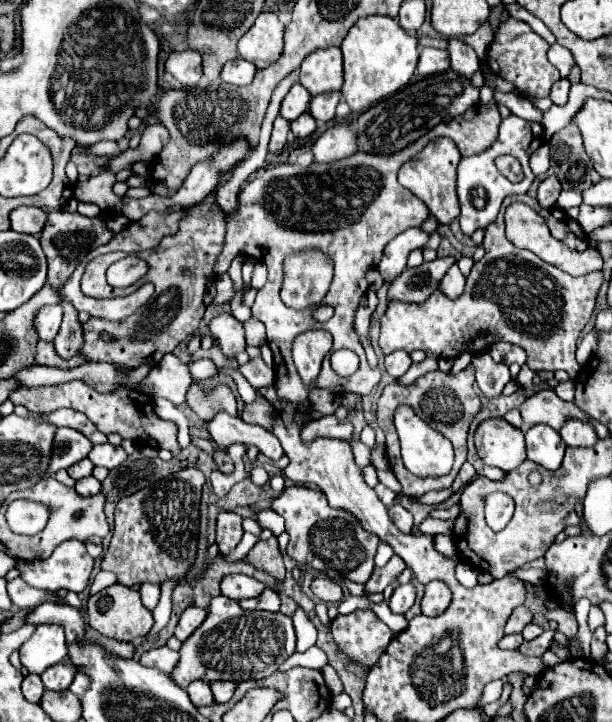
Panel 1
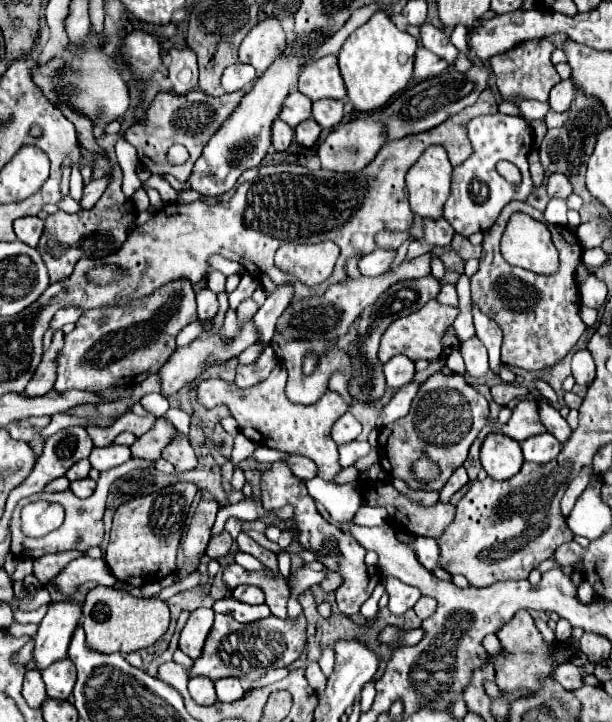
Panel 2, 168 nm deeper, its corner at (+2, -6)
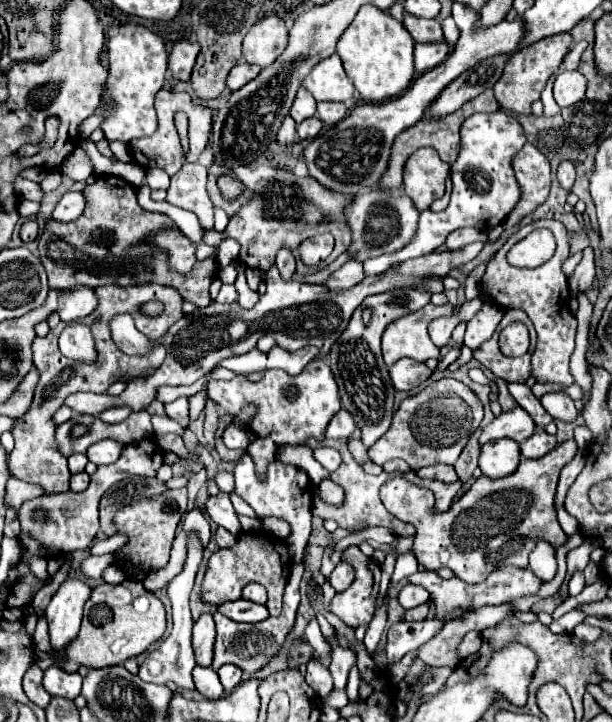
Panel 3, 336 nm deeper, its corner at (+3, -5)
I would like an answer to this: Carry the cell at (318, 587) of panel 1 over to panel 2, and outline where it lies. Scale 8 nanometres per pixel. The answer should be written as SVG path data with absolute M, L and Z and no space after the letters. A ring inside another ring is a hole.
M328 572L328 576L320 582L320 588L324 590L324 594L332 594L332 592L340 586L340 582L342 582L340 574L336 574L336 572Z

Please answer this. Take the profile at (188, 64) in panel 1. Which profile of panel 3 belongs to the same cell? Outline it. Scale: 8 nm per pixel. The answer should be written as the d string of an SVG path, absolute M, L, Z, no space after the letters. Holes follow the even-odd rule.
M179 41L173 45L173 51L169 55L169 69L175 79L189 81L191 69L195 65L195 59L199 55L199 43L195 41Z

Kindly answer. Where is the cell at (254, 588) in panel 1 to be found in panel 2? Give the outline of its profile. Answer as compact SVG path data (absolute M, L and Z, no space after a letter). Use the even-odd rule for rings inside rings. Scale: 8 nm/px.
M236 586L230 596L240 602L246 602L246 604L262 604L264 602L264 592L258 586Z

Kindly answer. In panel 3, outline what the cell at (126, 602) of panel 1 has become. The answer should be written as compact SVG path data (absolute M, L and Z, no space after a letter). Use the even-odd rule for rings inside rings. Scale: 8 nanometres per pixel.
M123 581L121 585L103 583L93 589L91 599L85 605L83 623L79 635L65 647L65 657L55 659L47 653L37 655L37 665L45 671L51 665L61 667L67 673L75 673L79 667L103 669L111 665L121 665L129 657L141 655L149 645L159 641L165 633L165 607L149 593L143 583Z

